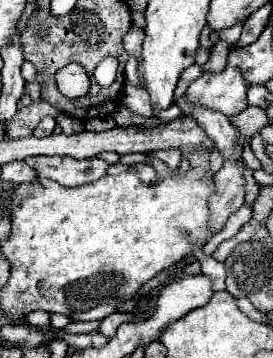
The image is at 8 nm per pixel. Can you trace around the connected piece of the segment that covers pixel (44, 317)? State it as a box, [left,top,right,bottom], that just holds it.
[26,311,50,327]

